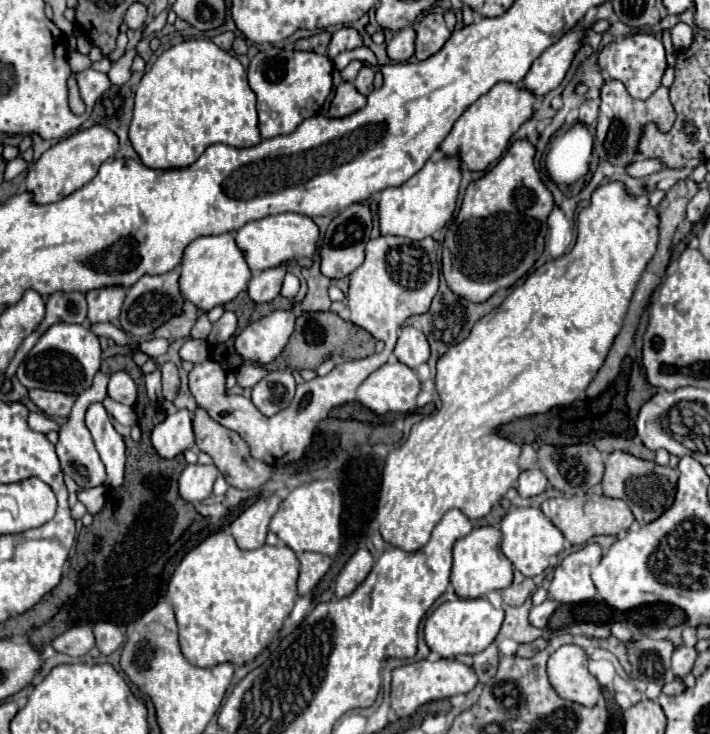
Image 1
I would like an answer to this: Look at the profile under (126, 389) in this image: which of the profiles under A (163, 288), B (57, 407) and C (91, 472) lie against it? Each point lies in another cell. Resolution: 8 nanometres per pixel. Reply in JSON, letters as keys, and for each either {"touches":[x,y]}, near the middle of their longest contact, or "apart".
{"A":"apart","B":"apart","C":{"touches":[107,386]}}

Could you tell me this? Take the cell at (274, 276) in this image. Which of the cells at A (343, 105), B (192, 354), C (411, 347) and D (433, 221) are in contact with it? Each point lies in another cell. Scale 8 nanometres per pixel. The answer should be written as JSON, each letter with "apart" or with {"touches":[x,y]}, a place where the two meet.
{"A":"apart","B":"apart","C":"apart","D":"apart"}

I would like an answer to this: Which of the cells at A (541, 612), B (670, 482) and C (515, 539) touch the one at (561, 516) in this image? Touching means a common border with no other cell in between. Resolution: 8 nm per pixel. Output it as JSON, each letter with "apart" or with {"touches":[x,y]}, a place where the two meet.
{"A":"apart","B":{"touches":[626,503]},"C":{"touches":[551,522]}}

